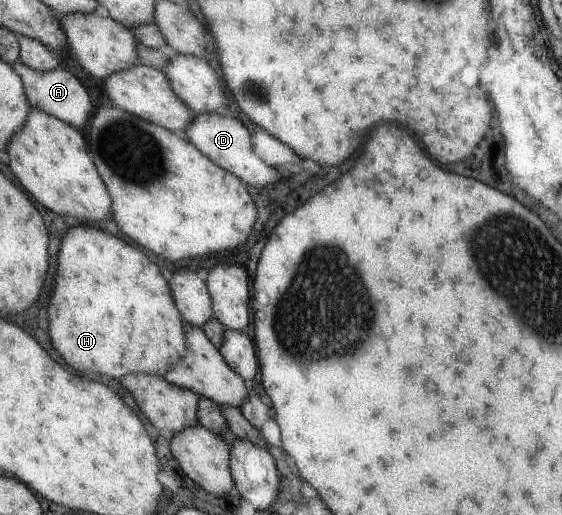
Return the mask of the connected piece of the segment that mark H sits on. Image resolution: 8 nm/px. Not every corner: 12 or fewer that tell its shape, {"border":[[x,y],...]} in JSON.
{"border":[[97,226],[63,240],[49,306],[75,370],[186,352],[159,268]]}

